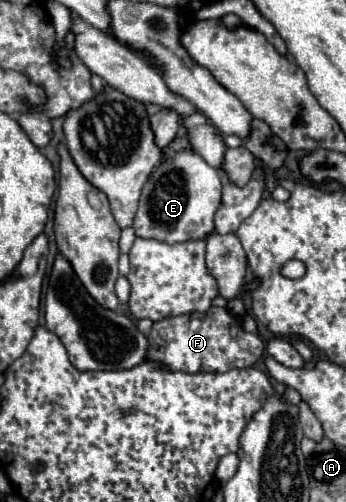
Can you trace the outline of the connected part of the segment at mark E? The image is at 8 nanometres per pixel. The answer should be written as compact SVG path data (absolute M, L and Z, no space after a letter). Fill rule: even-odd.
M182 151L174 159L160 163L142 189L140 207L132 229L136 237L156 239L168 245L206 239L214 233L214 215L222 203L222 179L198 153Z

